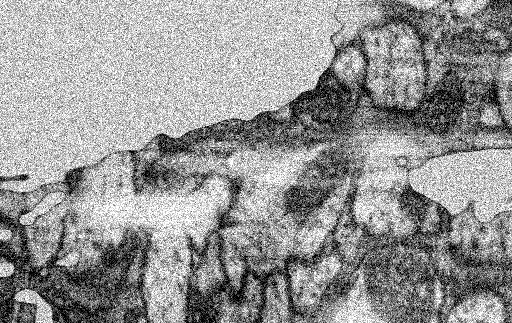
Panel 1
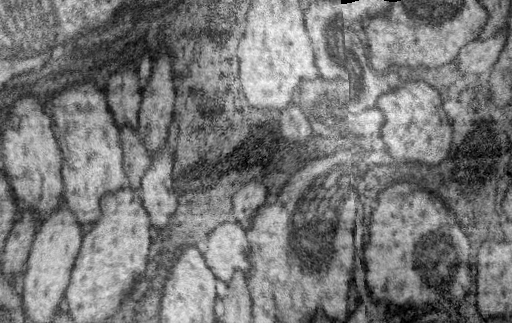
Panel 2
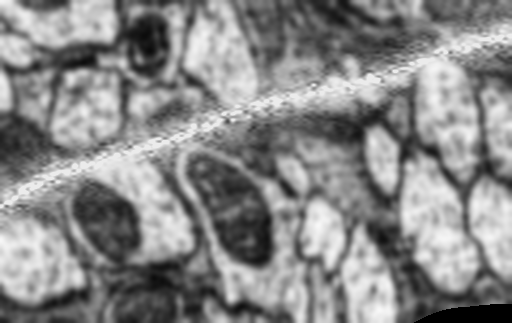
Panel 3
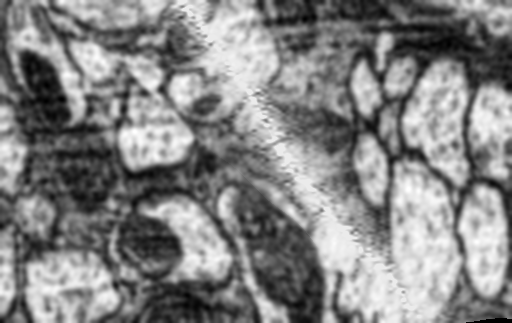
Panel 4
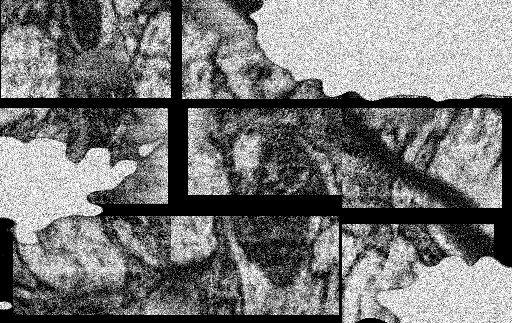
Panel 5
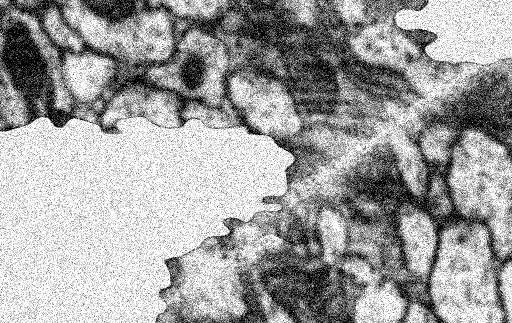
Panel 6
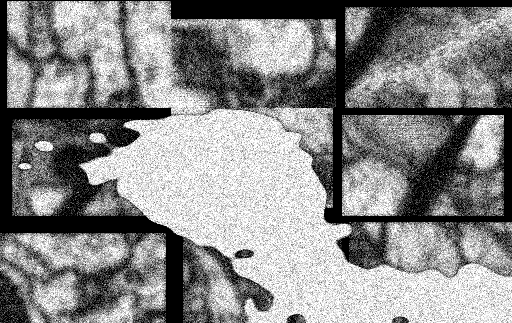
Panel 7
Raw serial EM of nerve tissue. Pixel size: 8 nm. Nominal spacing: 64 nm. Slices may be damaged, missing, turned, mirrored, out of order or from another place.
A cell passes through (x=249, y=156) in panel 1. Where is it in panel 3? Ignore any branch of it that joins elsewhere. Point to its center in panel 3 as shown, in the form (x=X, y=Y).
(x=288, y=167)

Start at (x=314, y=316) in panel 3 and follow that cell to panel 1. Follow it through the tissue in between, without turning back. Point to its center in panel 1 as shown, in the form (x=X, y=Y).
(x=210, y=276)

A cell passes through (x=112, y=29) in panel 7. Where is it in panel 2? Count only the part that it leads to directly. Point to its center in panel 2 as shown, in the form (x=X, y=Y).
(x=89, y=142)

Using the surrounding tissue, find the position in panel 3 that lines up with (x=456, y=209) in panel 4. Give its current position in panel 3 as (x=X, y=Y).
(x=467, y=219)

